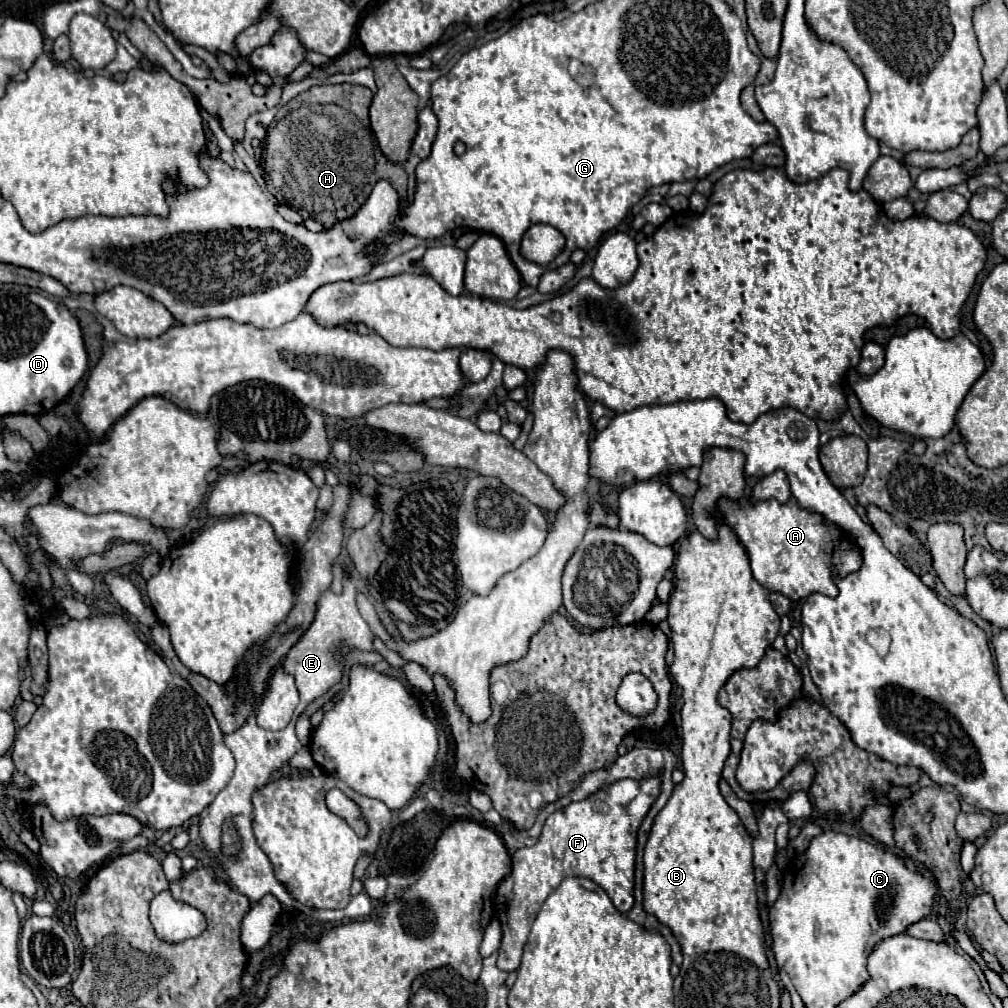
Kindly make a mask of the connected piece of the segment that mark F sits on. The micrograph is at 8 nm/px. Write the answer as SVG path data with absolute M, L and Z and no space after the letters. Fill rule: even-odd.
M661 777L615 781L583 801L575 801L559 811L553 811L543 825L539 841L533 847L515 851L513 871L497 887L497 919L503 927L503 941L497 959L499 969L515 971L521 965L529 929L543 901L565 877L593 879L607 891L621 913L627 913L633 907L637 831L647 811L659 797L659 791Z

